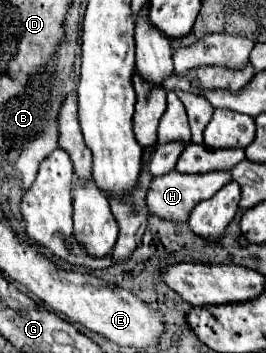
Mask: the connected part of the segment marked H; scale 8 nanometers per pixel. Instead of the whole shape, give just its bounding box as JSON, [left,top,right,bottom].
[146,170,232,224]

